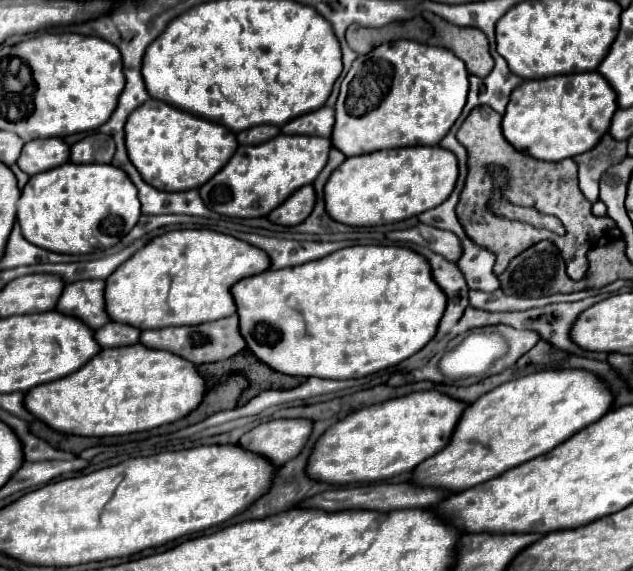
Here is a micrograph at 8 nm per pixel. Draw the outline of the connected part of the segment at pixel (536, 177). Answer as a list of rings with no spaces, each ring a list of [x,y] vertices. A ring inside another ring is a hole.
[[[490,106],[474,108],[470,112],[470,116],[464,120],[464,124],[460,126],[456,138],[468,150],[468,178],[466,178],[466,186],[460,194],[456,214],[460,218],[460,224],[466,230],[466,234],[478,246],[484,246],[496,254],[494,274],[500,276],[508,268],[508,264],[514,256],[518,256],[532,244],[548,238],[560,248],[560,252],[568,264],[568,276],[572,280],[584,278],[584,274],[588,272],[588,258],[586,258],[588,250],[596,246],[596,240],[610,234],[610,230],[614,226],[608,216],[596,218],[592,214],[592,204],[586,198],[582,198],[582,192],[578,188],[576,162],[572,158],[566,158],[560,162],[544,162],[544,160],[518,152],[502,134],[502,116],[496,114],[496,110],[492,110]],[[490,166],[498,166],[498,168],[502,166],[508,172],[506,184],[502,188],[508,202],[512,202],[516,206],[532,206],[538,212],[560,218],[566,228],[566,236],[556,236],[554,232],[534,228],[526,222],[508,220],[508,218],[492,212],[490,200],[494,194],[494,176],[490,172]]]

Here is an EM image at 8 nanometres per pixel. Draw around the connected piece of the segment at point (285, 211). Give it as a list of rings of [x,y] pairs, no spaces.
[[[310,184],[302,186],[300,190],[296,190],[296,194],[292,194],[286,202],[282,202],[276,210],[272,210],[272,214],[268,214],[268,220],[274,224],[282,224],[282,226],[296,226],[304,222],[304,218],[308,218],[314,204],[316,204],[314,186]]]

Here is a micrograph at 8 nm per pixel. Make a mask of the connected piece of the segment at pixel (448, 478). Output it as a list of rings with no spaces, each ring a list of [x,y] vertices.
[[[578,368],[542,370],[510,380],[464,410],[450,444],[422,462],[414,470],[412,482],[452,492],[468,490],[556,448],[612,410],[614,400],[616,396],[606,380]]]

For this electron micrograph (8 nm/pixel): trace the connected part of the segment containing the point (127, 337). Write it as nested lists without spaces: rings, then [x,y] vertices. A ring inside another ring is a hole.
[[[108,322],[100,330],[96,330],[96,340],[102,348],[114,348],[114,346],[128,346],[136,344],[140,340],[140,330],[122,324],[122,322]]]

